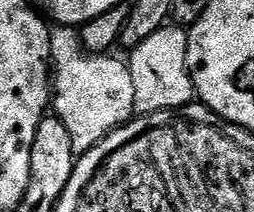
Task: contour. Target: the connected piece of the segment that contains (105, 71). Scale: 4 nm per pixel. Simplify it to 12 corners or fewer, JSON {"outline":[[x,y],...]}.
{"outline":[[56,46],[51,109],[74,154],[135,113],[124,60]]}

